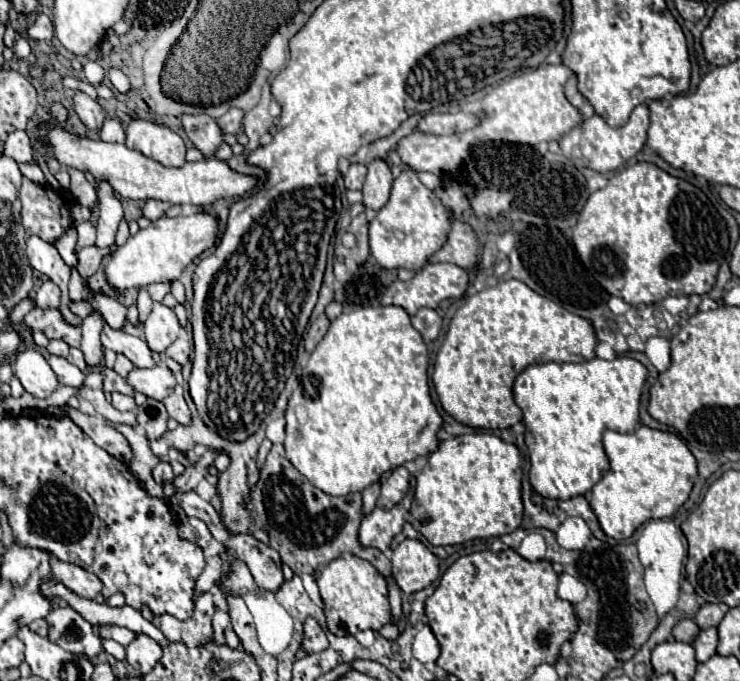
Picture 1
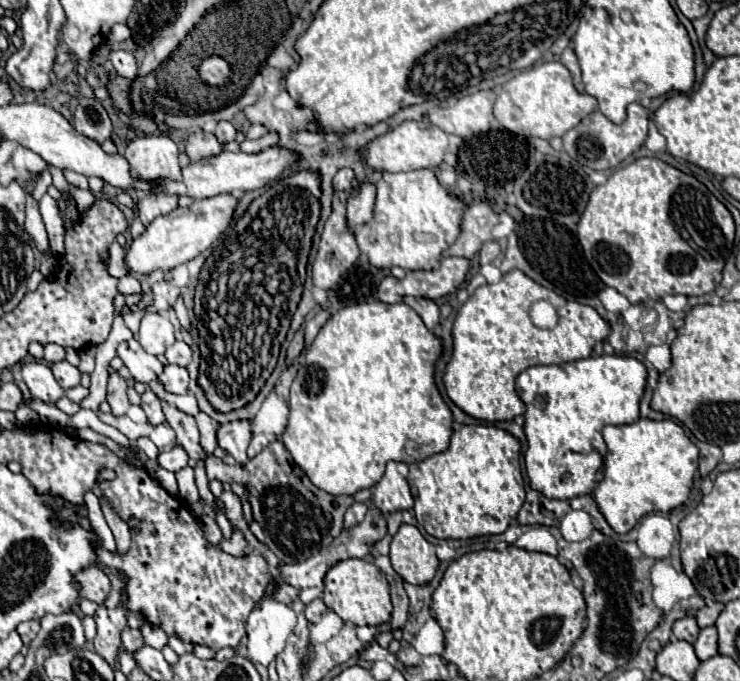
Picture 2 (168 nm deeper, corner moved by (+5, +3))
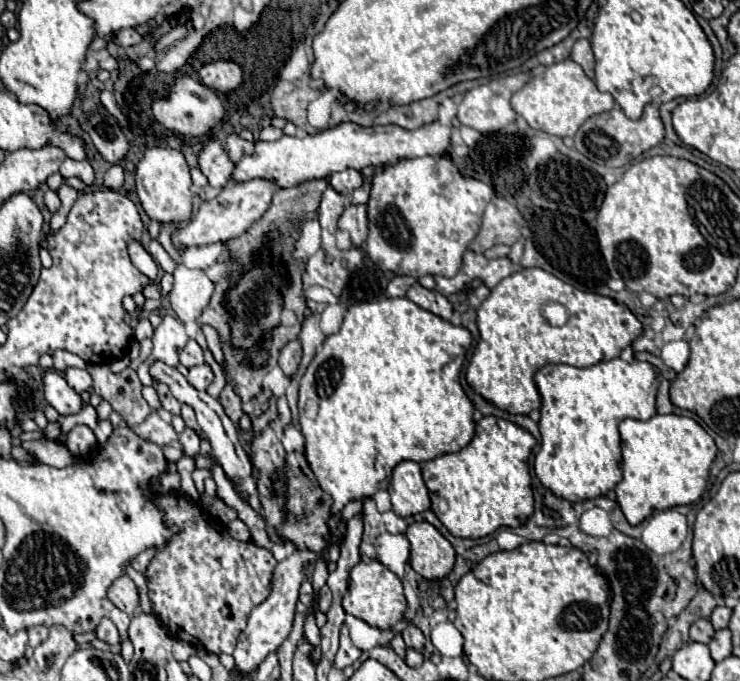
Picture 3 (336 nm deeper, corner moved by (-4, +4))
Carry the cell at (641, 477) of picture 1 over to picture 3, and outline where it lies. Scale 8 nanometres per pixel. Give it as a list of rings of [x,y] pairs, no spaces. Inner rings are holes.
[[[655,415],[647,421],[625,419],[619,425],[619,433],[623,479],[615,487],[615,495],[631,525],[639,525],[655,511],[689,505],[703,495],[717,447],[697,421],[679,415]]]

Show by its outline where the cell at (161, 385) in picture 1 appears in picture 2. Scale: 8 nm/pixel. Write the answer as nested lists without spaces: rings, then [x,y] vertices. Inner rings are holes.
[[[168,364],[164,368],[164,372],[160,374],[160,382],[166,386],[168,392],[186,394],[188,392],[188,384],[190,384],[190,376],[188,376],[188,370],[186,368]]]

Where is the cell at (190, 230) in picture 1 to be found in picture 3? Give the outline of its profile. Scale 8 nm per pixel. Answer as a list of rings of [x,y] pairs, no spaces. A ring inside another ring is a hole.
[[[247,181],[247,183],[235,183],[235,185],[227,185],[221,189],[221,193],[211,199],[211,201],[203,201],[201,209],[197,211],[197,215],[193,215],[187,225],[177,227],[171,235],[171,241],[177,249],[187,249],[187,247],[201,247],[201,245],[209,245],[209,243],[225,243],[229,239],[235,239],[239,235],[243,235],[267,209],[271,203],[271,181]]]

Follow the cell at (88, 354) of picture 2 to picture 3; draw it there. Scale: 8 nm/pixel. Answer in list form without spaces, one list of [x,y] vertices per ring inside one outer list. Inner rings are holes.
[[[87,365],[87,371],[93,377],[93,391],[109,401],[129,427],[151,413],[151,407],[141,397],[143,385],[131,367],[123,373],[113,373],[107,365]]]

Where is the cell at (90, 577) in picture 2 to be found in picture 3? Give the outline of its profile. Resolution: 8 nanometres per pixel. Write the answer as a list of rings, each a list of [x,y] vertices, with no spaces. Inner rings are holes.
[[[121,575],[119,579],[115,579],[107,591],[107,597],[111,599],[111,603],[125,611],[129,617],[135,617],[139,613],[139,597],[137,597],[137,587],[135,583],[127,577]]]

